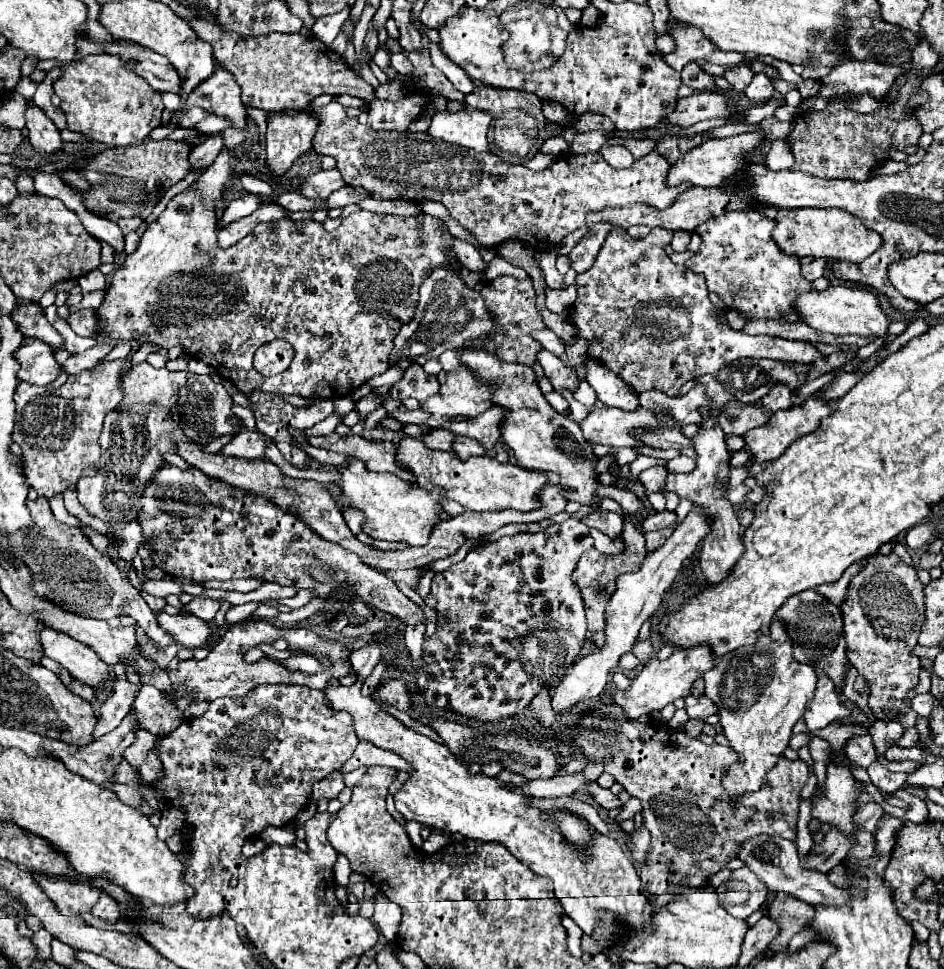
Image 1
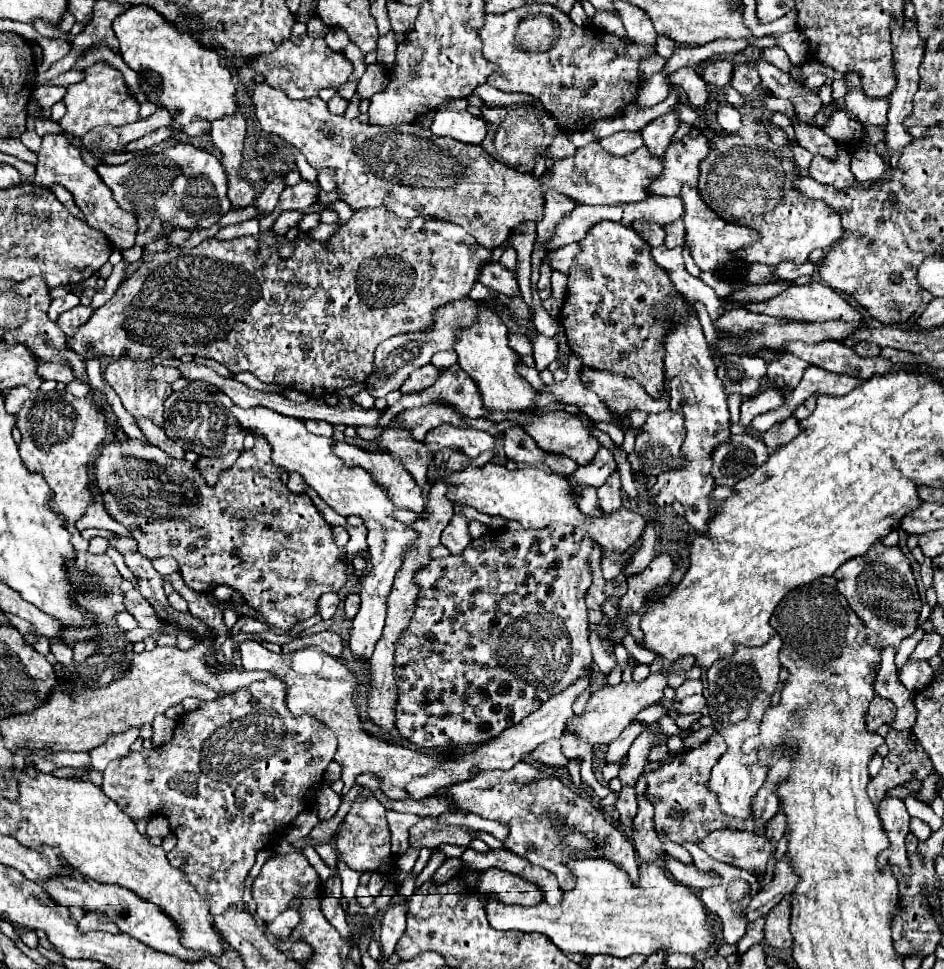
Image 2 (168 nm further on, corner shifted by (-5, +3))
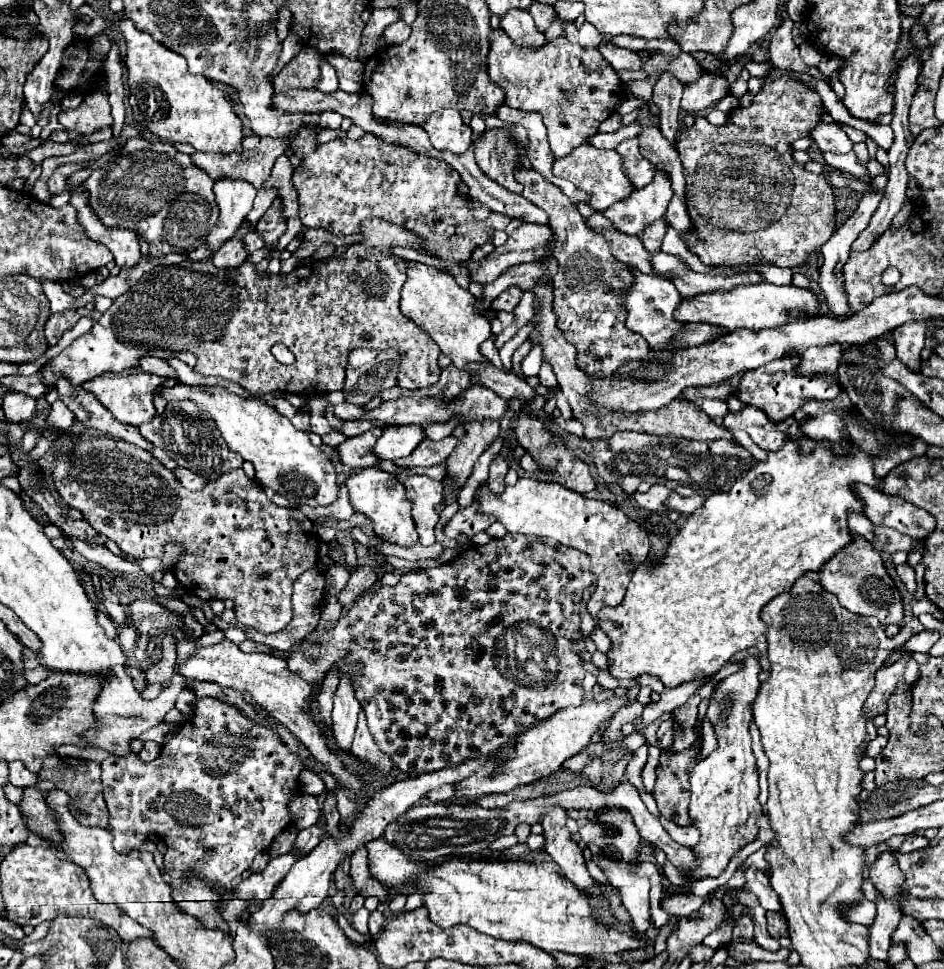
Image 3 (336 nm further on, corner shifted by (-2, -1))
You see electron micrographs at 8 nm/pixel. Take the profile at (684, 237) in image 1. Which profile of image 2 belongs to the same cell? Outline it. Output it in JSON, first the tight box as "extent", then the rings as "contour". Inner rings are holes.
{"extent":[664,221,686,249],"contour":[[[676,221],[676,223],[670,223],[668,227],[664,227],[666,231],[666,247],[668,249],[674,249],[674,247],[684,247],[684,235],[686,235],[686,229],[684,229],[684,223],[682,221]]]}

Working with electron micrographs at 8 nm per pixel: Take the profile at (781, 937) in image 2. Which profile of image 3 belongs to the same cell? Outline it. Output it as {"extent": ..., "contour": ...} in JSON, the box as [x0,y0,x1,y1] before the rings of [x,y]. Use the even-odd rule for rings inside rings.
{"extent":[767,913,791,949],"contour":[[[767,913],[767,931],[769,931],[769,935],[773,939],[777,939],[781,943],[781,947],[791,949],[789,933],[787,933],[787,923],[785,923],[781,913]]]}

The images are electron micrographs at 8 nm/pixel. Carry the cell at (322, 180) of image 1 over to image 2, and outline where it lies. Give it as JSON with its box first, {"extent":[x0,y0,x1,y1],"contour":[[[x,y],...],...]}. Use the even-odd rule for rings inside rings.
{"extent":[280,179,320,211],"contour":[[[302,179],[298,185],[286,187],[286,191],[280,195],[280,207],[282,207],[282,211],[306,209],[308,205],[312,205],[318,199],[318,193],[320,193],[318,183],[310,183],[310,181]]]}

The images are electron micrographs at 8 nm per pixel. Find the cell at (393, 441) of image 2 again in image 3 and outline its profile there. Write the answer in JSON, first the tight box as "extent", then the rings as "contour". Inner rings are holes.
{"extent":[337,435,379,469],"contour":[[[357,435],[357,437],[351,437],[351,439],[345,439],[339,447],[337,447],[337,453],[339,453],[339,461],[345,465],[345,467],[353,467],[353,469],[363,469],[363,467],[375,467],[379,461],[373,459],[373,455],[369,455],[369,445],[363,443],[363,435]]]}

